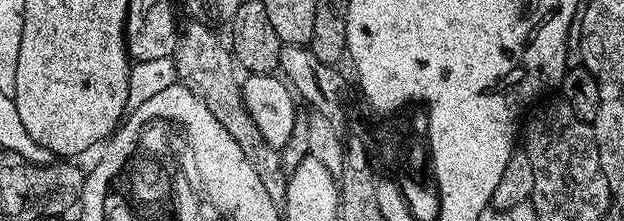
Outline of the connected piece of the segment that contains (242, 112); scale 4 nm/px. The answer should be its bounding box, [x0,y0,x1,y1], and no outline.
[173,21,288,205]

